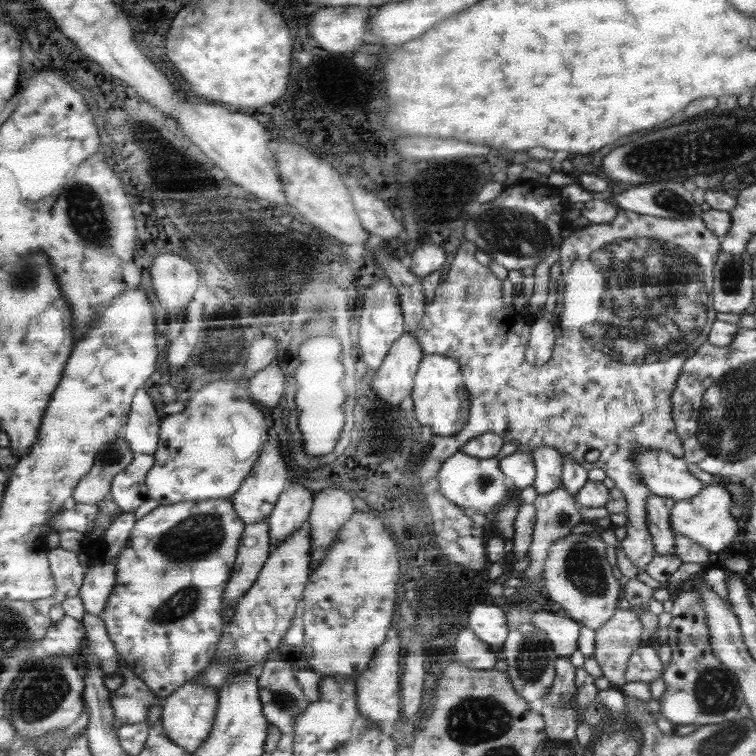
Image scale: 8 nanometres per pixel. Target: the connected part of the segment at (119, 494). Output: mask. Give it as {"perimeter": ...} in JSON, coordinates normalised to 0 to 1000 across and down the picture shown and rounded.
{"perimeter":[[[179,599],[172,616],[152,630],[147,653],[160,679],[177,679],[190,661],[196,661],[192,636],[202,614],[201,601]]]}

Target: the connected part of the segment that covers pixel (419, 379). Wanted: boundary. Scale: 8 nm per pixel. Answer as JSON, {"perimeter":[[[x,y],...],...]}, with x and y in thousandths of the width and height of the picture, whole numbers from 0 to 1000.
{"perimeter":[[[570,468],[562,471],[548,500],[548,548],[557,562],[567,563],[577,575],[593,578],[611,570],[622,549],[623,528],[608,481],[598,472]]]}

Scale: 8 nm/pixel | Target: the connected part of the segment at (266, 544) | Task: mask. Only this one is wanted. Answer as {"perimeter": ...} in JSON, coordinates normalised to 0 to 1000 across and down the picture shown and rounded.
{"perimeter":[[[353,685],[332,694],[325,693],[317,712],[306,767],[302,767],[302,778],[296,780],[295,804],[302,798],[312,796],[312,791],[317,791],[336,775],[349,745],[357,738],[358,726],[357,693]]]}

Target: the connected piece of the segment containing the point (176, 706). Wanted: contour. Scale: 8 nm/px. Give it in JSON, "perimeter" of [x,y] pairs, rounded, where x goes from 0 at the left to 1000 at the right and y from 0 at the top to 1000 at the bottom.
{"perimeter":[[[254,898],[243,905],[235,914],[216,926],[214,962],[230,983],[243,988],[249,995],[257,996],[279,974],[280,958],[286,950],[286,939],[290,934],[290,915],[282,907],[266,905],[265,901]]]}

